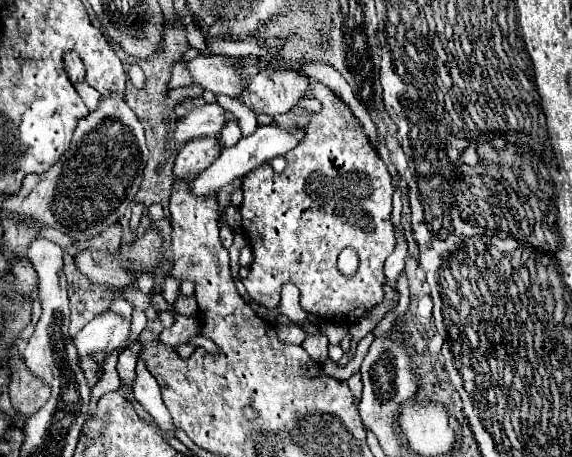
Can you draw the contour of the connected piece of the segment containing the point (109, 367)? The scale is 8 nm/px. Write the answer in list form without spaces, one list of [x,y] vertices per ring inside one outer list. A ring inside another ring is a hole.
[[[126,345],[124,349],[114,351],[104,362],[104,374],[97,385],[92,388],[91,392],[90,409],[92,409],[92,415],[94,415],[94,411],[96,411],[96,405],[98,405],[100,396],[112,389],[115,391],[120,388],[120,379],[116,369],[117,360],[119,354],[129,346],[130,345]]]

